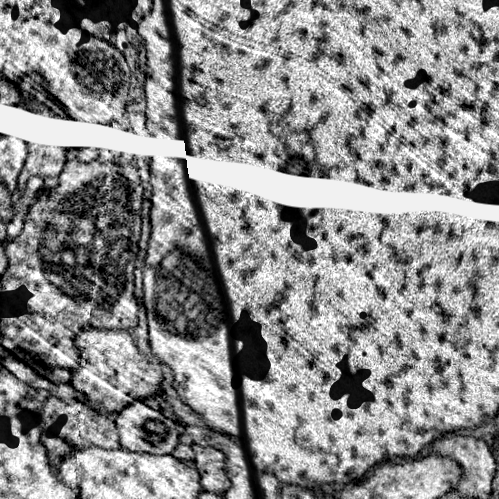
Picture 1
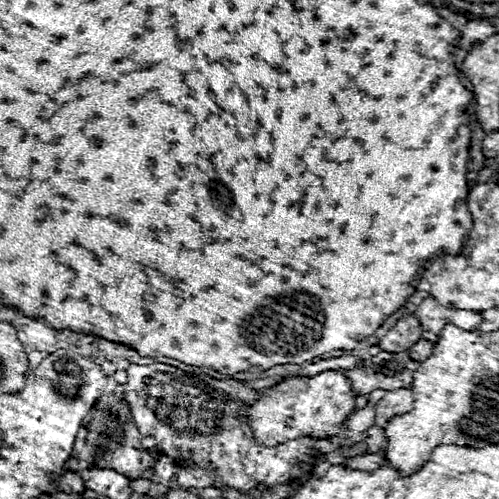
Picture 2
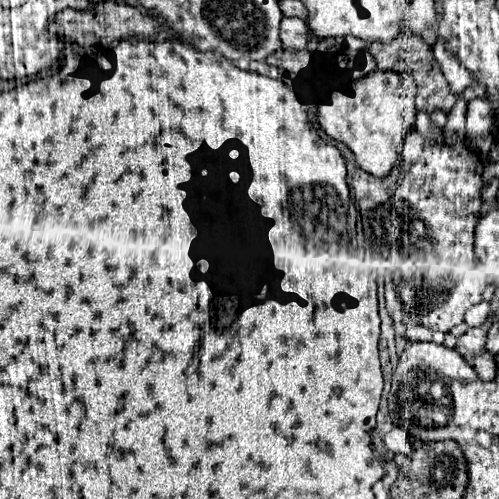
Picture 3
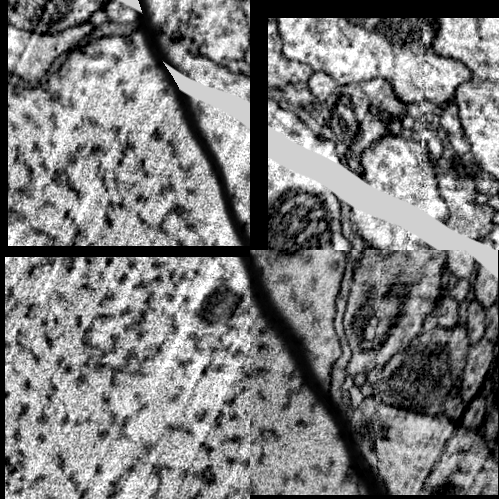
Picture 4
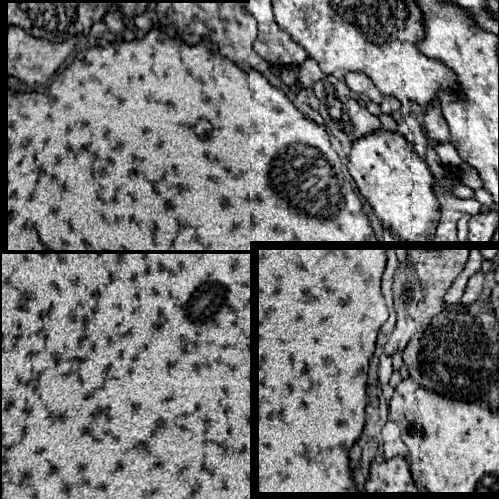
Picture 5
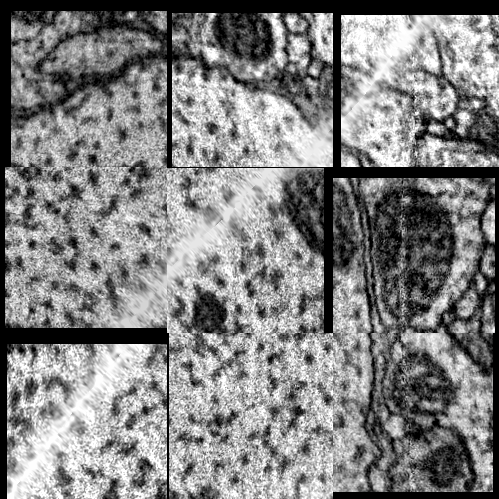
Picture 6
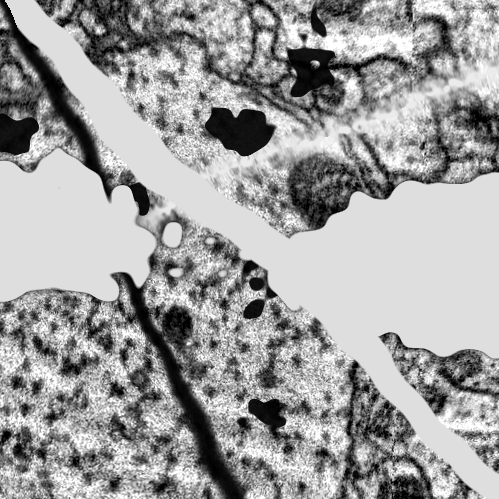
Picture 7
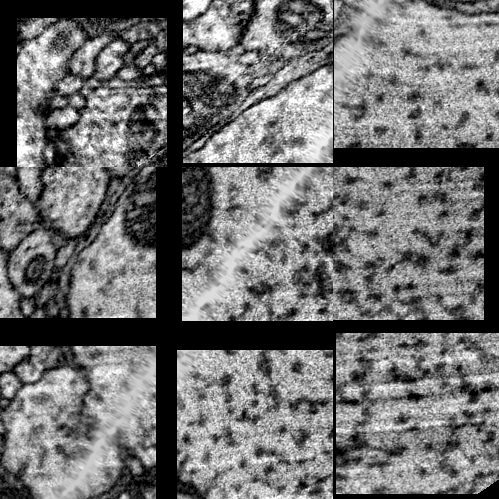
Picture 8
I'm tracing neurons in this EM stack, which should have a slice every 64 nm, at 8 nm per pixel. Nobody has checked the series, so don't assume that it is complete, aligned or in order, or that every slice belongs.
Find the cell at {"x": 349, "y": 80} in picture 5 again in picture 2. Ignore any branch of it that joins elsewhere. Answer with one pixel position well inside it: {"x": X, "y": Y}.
{"x": 396, "y": 403}

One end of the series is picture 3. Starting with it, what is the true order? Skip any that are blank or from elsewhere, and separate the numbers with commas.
3, 6, 1, 8, 7, 2, 4, 5

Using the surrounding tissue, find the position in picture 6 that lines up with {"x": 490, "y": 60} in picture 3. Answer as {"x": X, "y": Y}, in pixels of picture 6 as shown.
{"x": 496, "y": 83}

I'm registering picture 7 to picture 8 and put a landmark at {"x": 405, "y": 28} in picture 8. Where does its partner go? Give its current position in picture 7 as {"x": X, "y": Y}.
{"x": 323, "y": 497}

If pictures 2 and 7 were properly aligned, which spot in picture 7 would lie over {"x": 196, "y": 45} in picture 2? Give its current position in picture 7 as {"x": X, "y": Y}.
{"x": 88, "y": 339}

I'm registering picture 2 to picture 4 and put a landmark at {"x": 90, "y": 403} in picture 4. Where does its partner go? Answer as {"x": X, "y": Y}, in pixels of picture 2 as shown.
{"x": 156, "y": 50}

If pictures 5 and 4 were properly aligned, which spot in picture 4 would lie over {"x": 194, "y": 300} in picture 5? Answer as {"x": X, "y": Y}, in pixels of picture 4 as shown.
{"x": 208, "y": 302}

